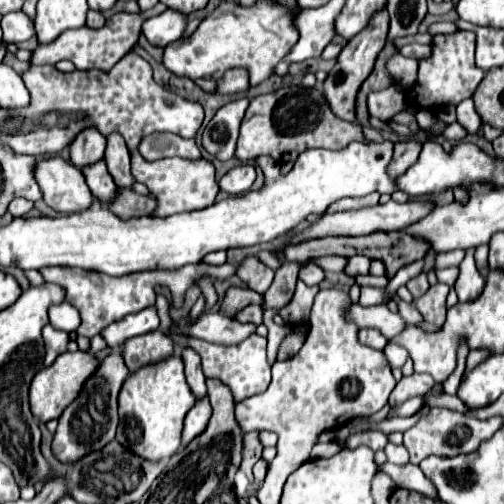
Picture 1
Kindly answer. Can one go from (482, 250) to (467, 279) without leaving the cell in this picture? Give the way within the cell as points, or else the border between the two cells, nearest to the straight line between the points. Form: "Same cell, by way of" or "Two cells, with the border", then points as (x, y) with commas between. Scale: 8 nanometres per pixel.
Two cells, with the border (474, 249), (474, 257), (476, 264), (478, 266), (479, 272), (481, 273), (481, 276), (483, 276), (483, 279), (486, 282)

